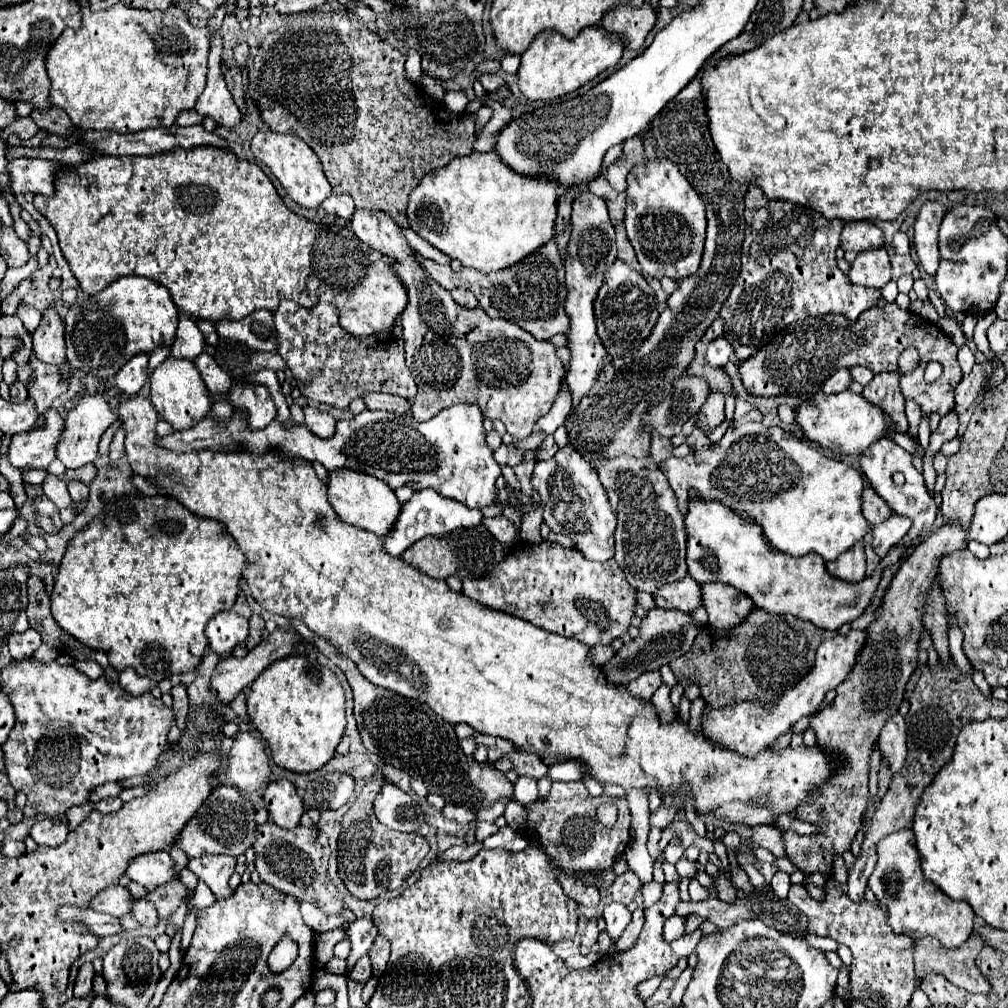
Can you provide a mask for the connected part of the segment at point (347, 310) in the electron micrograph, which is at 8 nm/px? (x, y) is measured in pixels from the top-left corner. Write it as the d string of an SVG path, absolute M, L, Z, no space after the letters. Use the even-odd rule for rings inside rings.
M201 146L201 148L193 148L193 150L183 150L183 148L175 148L171 152L161 152L161 154L153 154L153 156L97 156L91 158L87 162L81 162L77 166L65 166L63 170L57 172L59 178L55 180L55 196L47 198L47 196L35 196L33 204L37 208L37 212L41 212L49 224L55 228L57 238L59 238L59 246L61 252L71 268L71 272L75 274L81 290L89 296L105 290L109 284L113 284L115 280L119 280L125 274L135 274L135 276L145 276L151 278L159 284L163 284L169 292L173 302L183 308L191 318L199 318L199 320L241 320L247 314L255 312L255 310L269 310L275 312L279 306L279 300L293 300L305 308L315 306L319 300L329 302L333 306L339 308L339 324L343 326L343 330L353 332L355 336L373 336L377 332L385 332L389 330L395 320L401 316L401 312L407 306L407 292L403 288L403 284L399 282L397 274L393 272L393 268L389 266L389 258L385 258L381 252L373 250L371 246L363 244L349 226L345 226L345 234L341 234L341 240L337 234L331 232L331 226L321 226L315 222L305 220L303 216L293 214L283 200L279 198L279 194L275 192L271 180L267 178L267 174L255 164L255 162L247 162L239 156L235 156L229 150L223 148L215 148L215 146ZM321 228L321 232L333 240L337 240L339 244L333 246L333 250L329 250L329 264L327 260L317 262L317 246L321 246L323 240L317 240L317 230Z

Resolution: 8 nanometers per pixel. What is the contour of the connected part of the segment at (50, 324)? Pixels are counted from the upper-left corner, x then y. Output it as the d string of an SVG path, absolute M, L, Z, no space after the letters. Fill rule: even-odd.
M47 308L41 326L33 332L33 352L45 364L65 362L65 340L63 322L59 320L55 308Z

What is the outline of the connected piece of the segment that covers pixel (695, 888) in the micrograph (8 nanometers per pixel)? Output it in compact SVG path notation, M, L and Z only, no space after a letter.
M693 880L693 882L689 882L689 896L691 896L691 900L699 902L699 900L709 898L709 892L707 892L707 888L703 888L697 880Z

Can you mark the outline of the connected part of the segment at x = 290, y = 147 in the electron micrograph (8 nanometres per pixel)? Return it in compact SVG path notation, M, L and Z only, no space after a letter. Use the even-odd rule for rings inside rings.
M259 132L251 142L251 150L255 158L259 158L265 166L269 166L269 170L275 174L275 178L279 180L279 184L285 188L285 192L295 204L303 208L319 208L321 202L333 194L331 184L323 174L323 166L317 154L303 140L291 134Z

